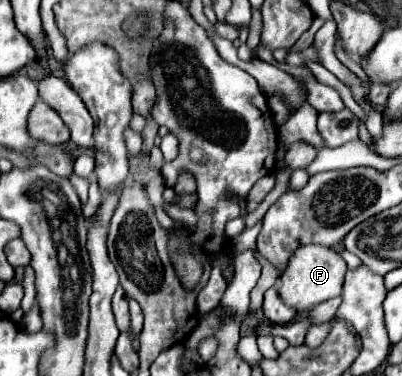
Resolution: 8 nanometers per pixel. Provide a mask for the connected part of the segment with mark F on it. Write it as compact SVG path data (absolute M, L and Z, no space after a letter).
M314 244L298 248L298 252L292 254L286 270L282 272L282 276L278 280L278 296L282 298L284 304L296 308L296 312L300 312L300 314L308 312L314 306L340 296L346 270L348 270L348 266L346 266L344 258L330 248L314 246Z

